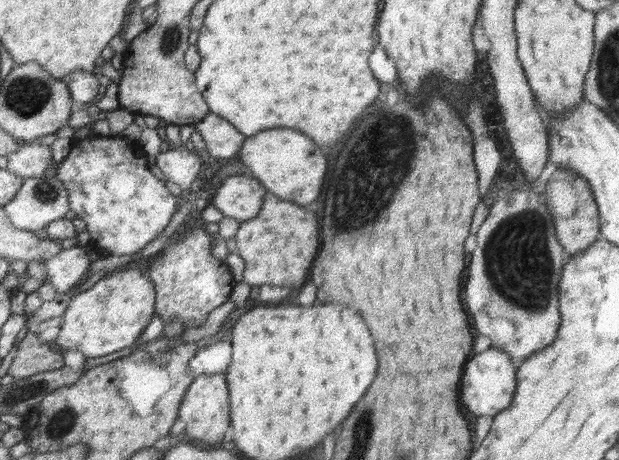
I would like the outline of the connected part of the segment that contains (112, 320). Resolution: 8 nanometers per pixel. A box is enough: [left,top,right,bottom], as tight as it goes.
[57,269,154,360]

